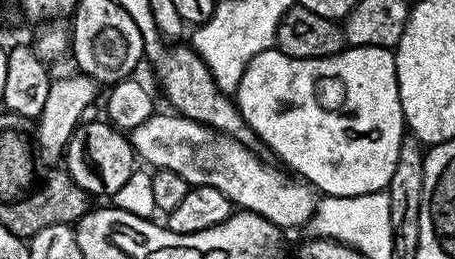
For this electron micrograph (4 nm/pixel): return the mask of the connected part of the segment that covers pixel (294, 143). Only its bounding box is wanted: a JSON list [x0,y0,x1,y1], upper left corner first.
[234,46,406,198]

